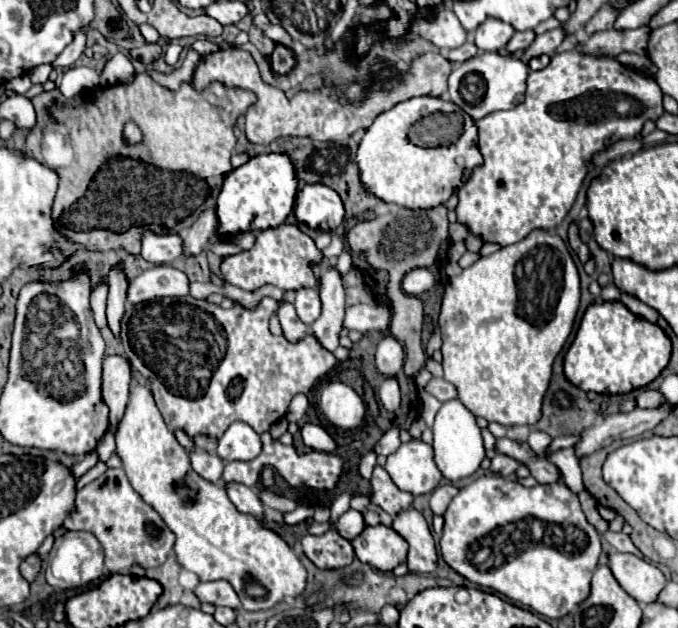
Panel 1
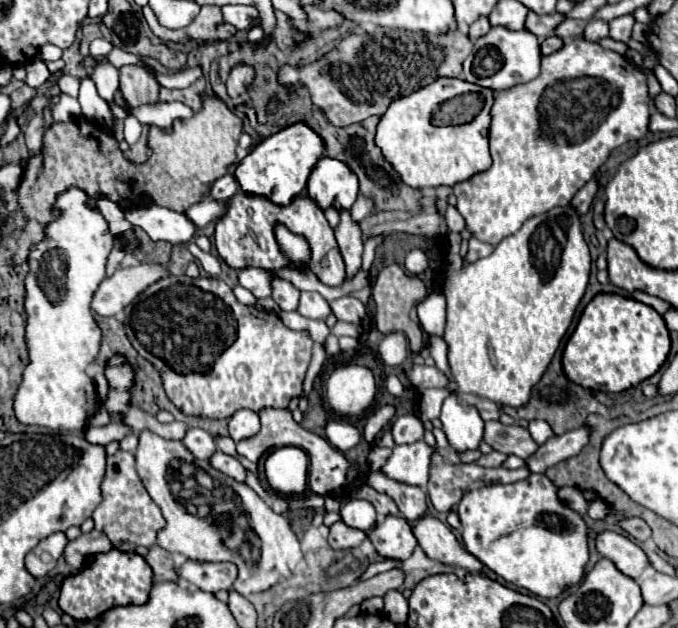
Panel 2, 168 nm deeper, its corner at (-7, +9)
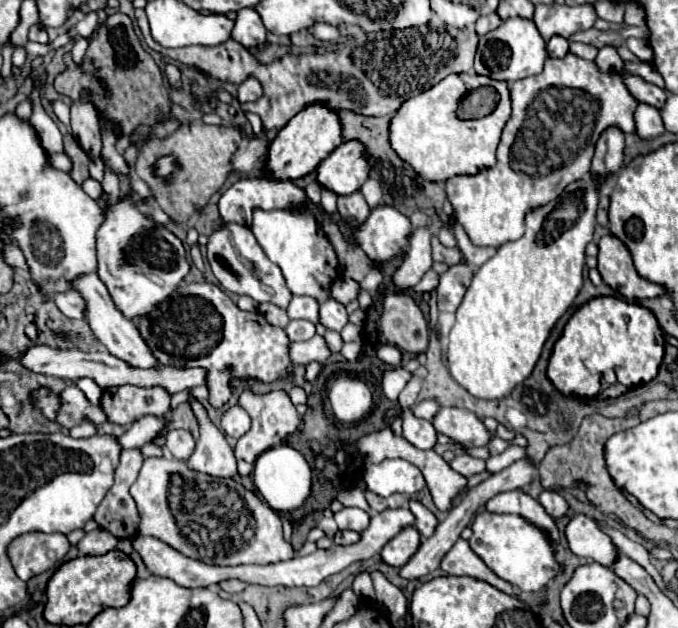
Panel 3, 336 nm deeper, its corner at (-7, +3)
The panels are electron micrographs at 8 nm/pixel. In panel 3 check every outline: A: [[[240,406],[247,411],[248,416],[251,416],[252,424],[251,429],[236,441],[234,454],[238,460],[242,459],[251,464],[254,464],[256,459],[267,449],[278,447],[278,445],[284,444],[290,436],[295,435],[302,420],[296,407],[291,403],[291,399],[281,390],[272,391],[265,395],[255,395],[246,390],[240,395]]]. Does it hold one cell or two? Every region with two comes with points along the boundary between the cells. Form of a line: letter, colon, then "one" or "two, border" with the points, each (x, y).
A: one

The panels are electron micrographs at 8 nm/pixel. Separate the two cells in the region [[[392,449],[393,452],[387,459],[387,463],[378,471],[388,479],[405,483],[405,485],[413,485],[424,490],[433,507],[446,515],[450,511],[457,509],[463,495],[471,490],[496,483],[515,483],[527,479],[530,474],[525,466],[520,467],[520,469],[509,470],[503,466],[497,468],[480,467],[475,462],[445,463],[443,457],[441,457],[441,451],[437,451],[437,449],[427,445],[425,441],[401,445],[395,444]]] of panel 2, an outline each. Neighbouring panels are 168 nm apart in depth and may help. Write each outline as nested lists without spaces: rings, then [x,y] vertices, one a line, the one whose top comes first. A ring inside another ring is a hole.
[[[425,441],[396,445],[393,452],[381,469],[388,479],[413,485],[426,490],[430,472],[431,455],[437,451]]]
[[[436,451],[431,455],[430,472],[425,492],[433,507],[446,515],[449,514],[450,511],[457,509],[463,495],[471,490],[480,489],[481,487],[494,485],[496,483],[515,483],[527,479],[530,474],[525,466],[520,467],[520,469],[509,470],[503,466],[497,468],[480,467],[476,465],[475,462],[445,463],[441,455],[441,451]]]

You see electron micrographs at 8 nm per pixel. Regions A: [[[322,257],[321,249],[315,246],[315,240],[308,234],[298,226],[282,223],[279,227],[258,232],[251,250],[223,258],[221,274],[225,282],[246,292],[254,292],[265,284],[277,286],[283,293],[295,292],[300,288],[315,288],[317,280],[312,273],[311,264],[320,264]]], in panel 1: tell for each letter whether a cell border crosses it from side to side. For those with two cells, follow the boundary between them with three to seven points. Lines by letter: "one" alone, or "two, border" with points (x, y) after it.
A: one

